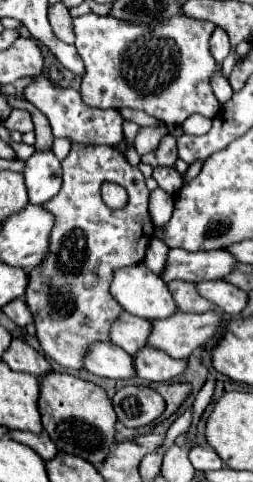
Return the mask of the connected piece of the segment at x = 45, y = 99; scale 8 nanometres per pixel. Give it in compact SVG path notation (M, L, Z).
M37 75L31 85L25 89L25 97L49 119L53 135L63 137L67 141L81 143L81 145L119 145L125 141L123 135L123 117L117 109L95 109L85 105L81 93L73 87L59 87L47 81L45 75Z

